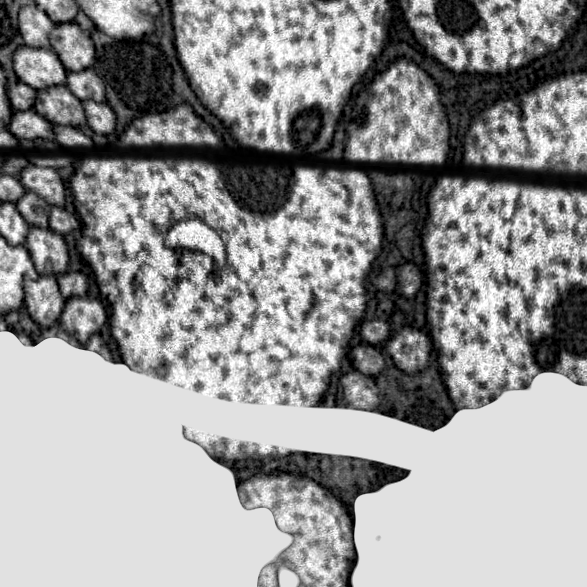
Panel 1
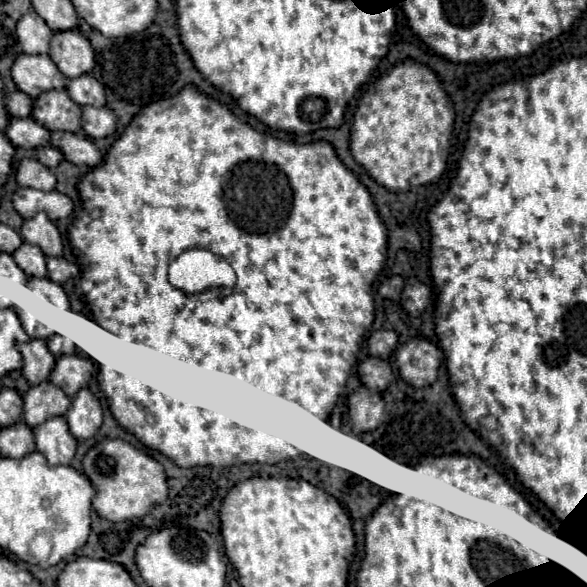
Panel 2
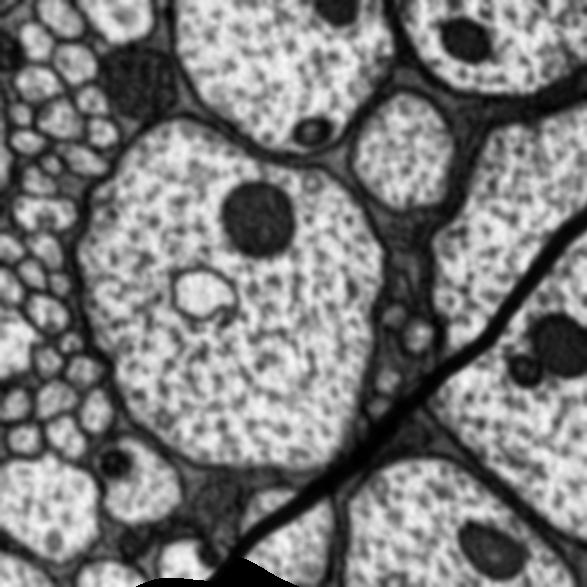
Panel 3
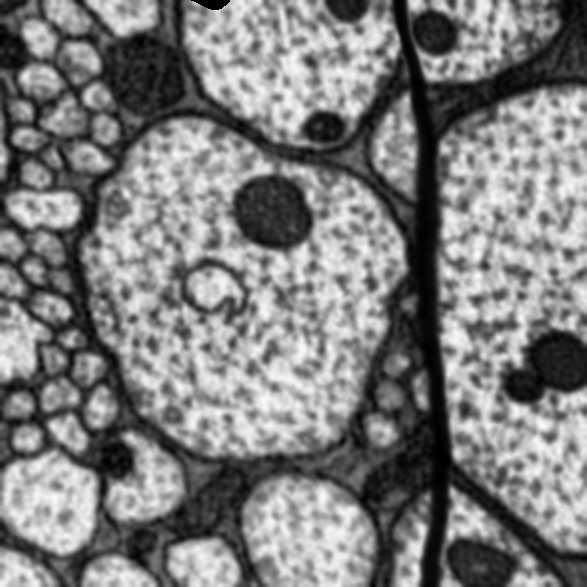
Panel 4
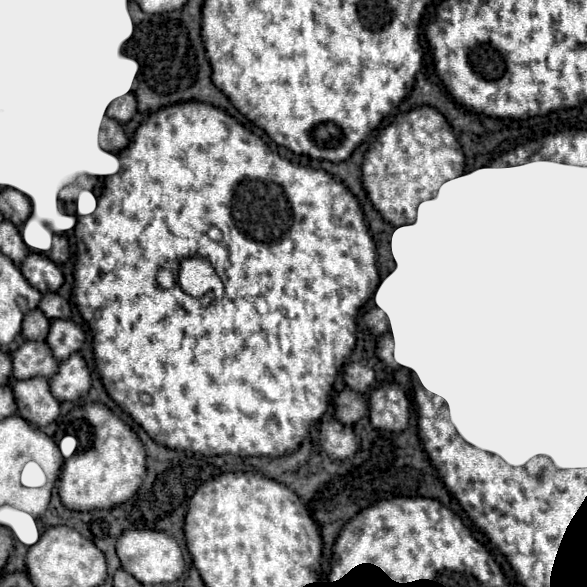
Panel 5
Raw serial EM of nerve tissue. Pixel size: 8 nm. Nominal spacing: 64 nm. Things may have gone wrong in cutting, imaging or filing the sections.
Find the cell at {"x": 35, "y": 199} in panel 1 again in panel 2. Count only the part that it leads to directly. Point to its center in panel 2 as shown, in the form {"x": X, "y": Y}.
{"x": 30, "y": 259}

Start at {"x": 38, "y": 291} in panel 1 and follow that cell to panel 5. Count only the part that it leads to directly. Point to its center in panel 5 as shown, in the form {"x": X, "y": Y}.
{"x": 35, "y": 327}

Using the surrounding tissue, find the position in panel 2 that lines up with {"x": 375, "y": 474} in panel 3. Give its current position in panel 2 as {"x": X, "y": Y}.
{"x": 392, "y": 502}

